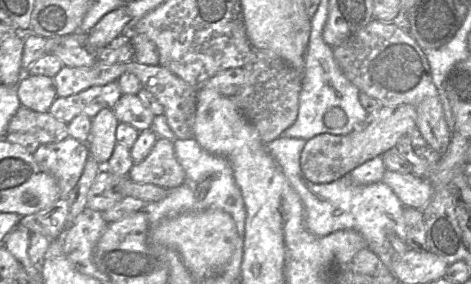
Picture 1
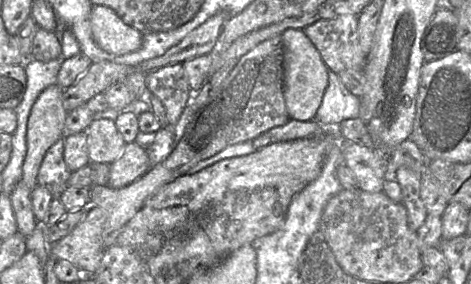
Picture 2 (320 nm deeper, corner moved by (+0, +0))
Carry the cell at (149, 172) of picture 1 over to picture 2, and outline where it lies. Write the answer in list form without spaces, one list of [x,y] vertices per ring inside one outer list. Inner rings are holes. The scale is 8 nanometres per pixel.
[[[135,141],[126,143],[121,156],[110,164],[108,186],[123,188],[143,176],[150,168],[146,149]]]

